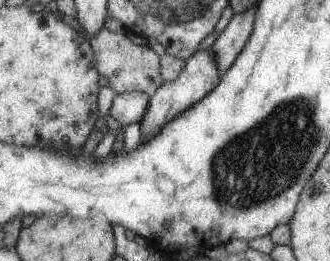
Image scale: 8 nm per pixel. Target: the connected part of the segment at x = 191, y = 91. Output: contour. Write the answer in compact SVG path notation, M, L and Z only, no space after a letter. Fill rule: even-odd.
M210 50L195 51L184 62L181 72L173 80L163 81L149 96L145 112L138 122L140 125L139 144L153 138L165 123L170 122L174 116L181 115L186 108L193 106L209 91L213 91L220 78L214 54Z

